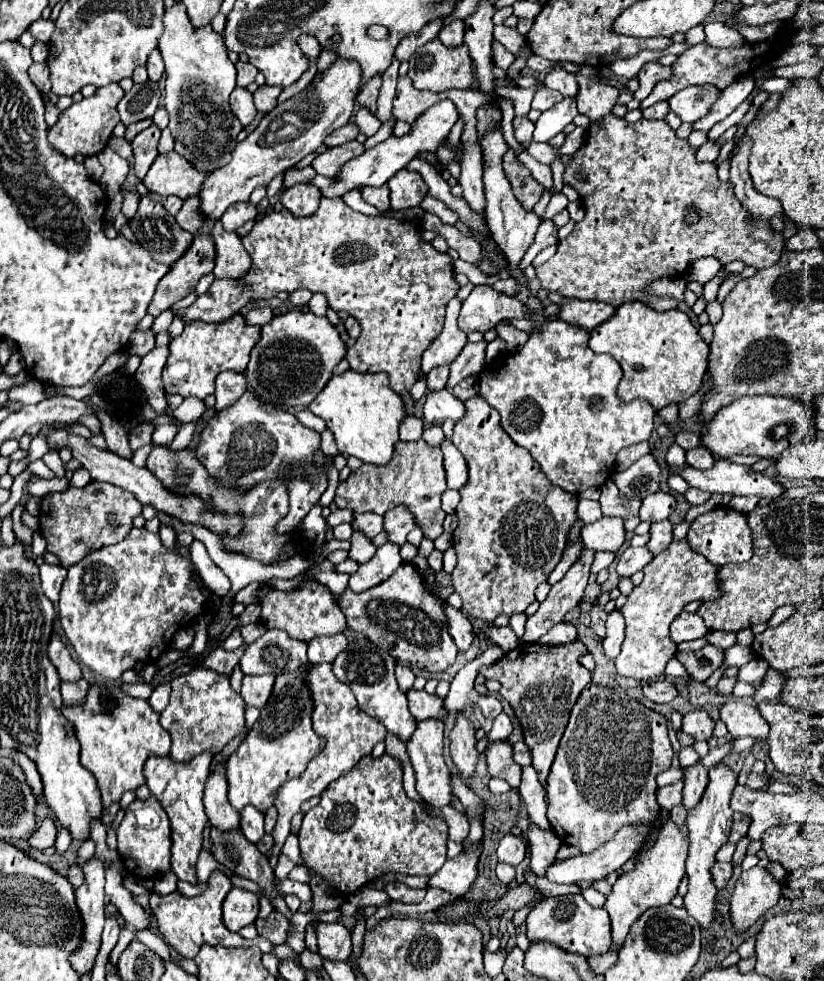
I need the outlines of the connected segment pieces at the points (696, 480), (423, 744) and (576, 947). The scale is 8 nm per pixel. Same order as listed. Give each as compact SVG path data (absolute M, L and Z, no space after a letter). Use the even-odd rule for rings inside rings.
M715 459L711 469L673 467L669 475L681 475L689 487L697 487L709 493L735 493L735 495L757 495L763 499L777 499L785 493L785 487L763 473L751 473L747 465L731 463L729 459Z
M439 719L417 721L415 733L407 741L407 753L417 779L415 789L423 797L423 801L433 807L451 805L453 789L451 789L451 771L443 759L443 723Z
M579 893L577 895L561 895L543 899L529 915L527 915L527 939L531 943L553 943L555 947L577 953L583 957L605 955L613 943L611 939L611 921L605 909L591 907Z

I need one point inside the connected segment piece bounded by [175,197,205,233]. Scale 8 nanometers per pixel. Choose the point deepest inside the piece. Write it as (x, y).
(188, 219)

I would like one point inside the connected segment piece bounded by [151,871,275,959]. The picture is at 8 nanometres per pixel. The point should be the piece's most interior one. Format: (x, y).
(186, 923)

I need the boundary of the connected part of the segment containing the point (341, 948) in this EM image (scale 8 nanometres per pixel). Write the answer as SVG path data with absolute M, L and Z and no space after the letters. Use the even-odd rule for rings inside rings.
M315 923L317 945L323 959L347 961L351 955L351 933L343 923Z

